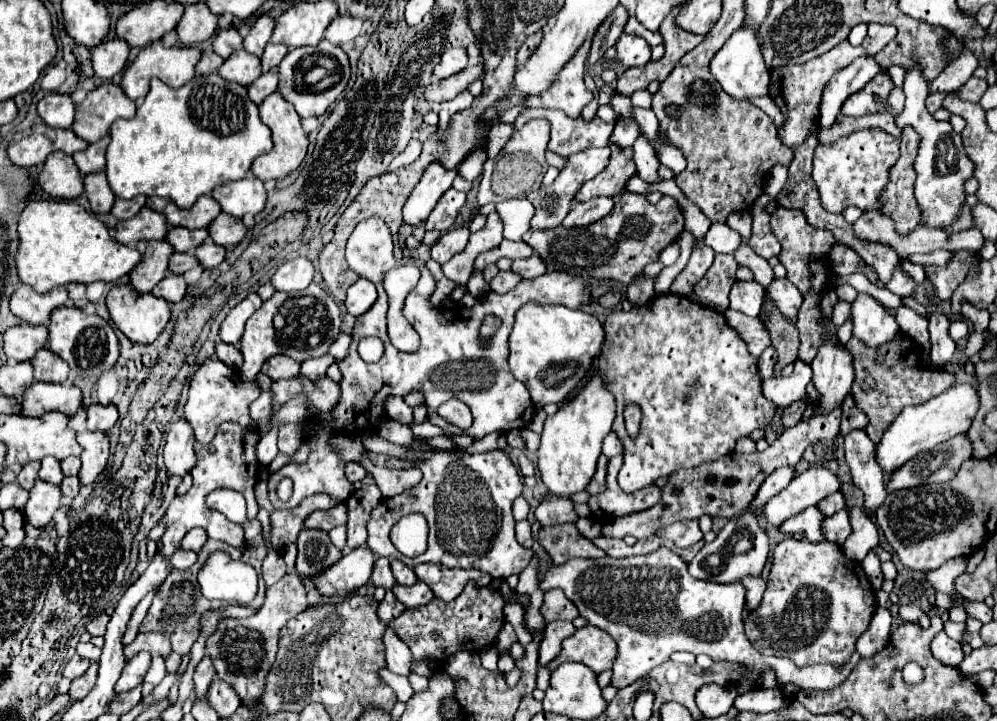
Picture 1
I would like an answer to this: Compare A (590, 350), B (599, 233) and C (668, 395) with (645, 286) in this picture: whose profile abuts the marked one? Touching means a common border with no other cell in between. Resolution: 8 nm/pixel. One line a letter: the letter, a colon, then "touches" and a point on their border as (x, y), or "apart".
A: apart
B: touches (648, 264)
C: touches (645, 303)

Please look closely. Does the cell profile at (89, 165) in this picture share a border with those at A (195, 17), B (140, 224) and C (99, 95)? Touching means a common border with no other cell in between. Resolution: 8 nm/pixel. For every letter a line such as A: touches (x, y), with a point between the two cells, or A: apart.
A: apart
B: apart
C: touches (98, 140)

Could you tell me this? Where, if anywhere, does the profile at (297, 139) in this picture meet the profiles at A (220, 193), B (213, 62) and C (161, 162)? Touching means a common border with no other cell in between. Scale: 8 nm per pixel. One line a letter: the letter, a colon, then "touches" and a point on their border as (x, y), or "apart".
A: touches (257, 177)
B: apart
C: touches (271, 136)

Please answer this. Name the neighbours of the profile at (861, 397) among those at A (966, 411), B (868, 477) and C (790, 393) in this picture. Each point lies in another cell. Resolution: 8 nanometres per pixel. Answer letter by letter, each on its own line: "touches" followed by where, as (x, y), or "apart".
A: touches (908, 406)
B: touches (868, 436)
C: apart

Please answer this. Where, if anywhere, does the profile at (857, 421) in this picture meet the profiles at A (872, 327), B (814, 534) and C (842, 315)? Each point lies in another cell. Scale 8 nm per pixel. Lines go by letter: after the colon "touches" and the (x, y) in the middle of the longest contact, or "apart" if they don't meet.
A: apart
B: apart
C: apart

